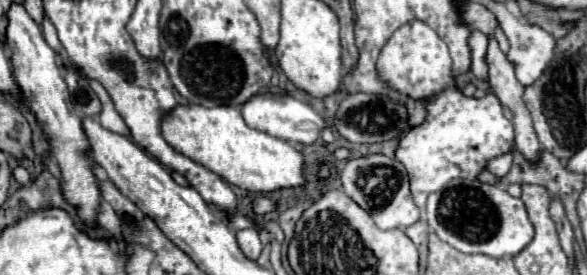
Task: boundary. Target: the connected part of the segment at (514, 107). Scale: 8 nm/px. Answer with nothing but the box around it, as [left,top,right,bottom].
[486,36,540,162]

